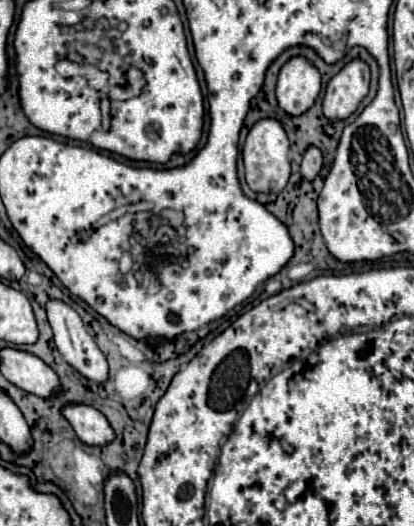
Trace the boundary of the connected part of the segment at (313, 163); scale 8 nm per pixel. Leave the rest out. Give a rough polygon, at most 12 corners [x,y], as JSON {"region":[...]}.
{"region":[[310,145],[304,153],[300,173],[312,181],[322,167],[322,153]]}

